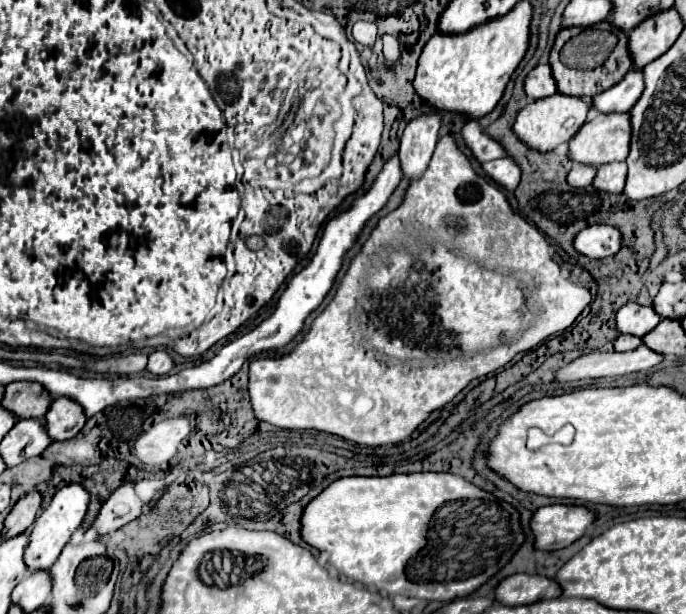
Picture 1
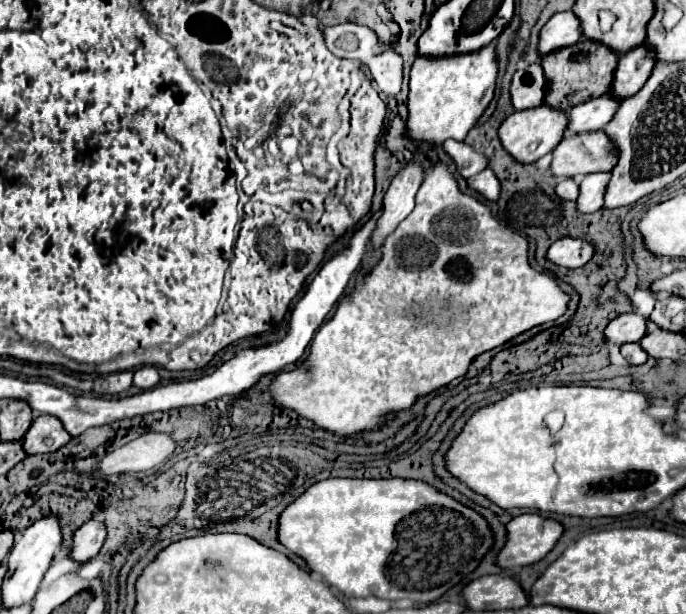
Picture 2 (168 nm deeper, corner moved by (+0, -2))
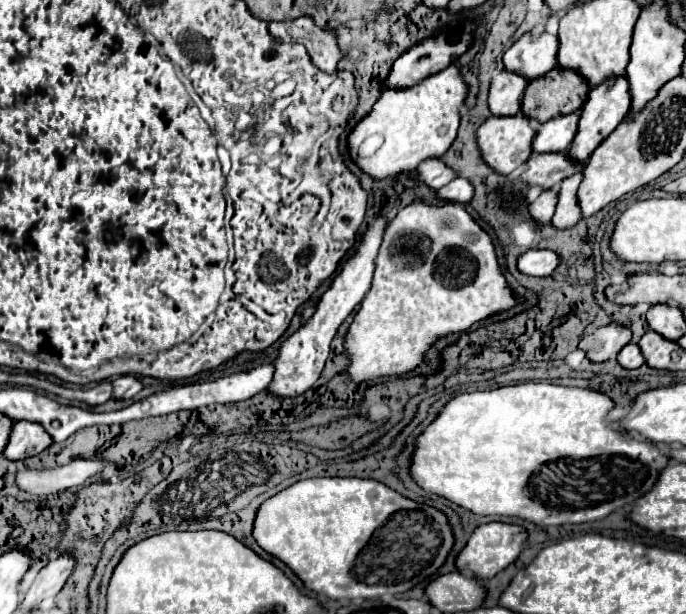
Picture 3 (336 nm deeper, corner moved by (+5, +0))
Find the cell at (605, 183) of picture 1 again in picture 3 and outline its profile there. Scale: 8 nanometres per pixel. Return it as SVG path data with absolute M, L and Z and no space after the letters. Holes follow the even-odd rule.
M574 173L574 175L566 177L560 183L556 213L554 213L552 221L550 221L552 227L556 227L556 229L570 229L570 227L574 227L582 219L582 213L580 213L578 203L576 203L578 181L582 181L582 175Z

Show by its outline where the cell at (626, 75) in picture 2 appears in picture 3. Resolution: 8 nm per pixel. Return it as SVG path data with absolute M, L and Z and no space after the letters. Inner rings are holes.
M614 77L614 81L604 81L602 85L590 89L586 105L580 109L580 121L578 121L578 131L570 143L570 149L566 151L568 159L574 163L586 163L592 151L618 127L618 123L624 119L626 109L630 109L630 97L626 89L626 79L624 77Z

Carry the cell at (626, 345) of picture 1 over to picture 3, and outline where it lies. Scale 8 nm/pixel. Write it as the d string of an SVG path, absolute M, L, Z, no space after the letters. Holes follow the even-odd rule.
M628 343L628 345L618 353L618 363L620 363L624 369L638 369L640 365L644 365L644 357L642 357L642 353L640 353L640 347Z

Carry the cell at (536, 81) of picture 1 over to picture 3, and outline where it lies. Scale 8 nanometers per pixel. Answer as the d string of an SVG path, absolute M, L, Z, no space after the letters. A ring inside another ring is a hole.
M502 71L500 75L496 75L490 83L490 93L488 93L490 113L494 117L518 115L526 85L528 81L522 81L522 77L514 77L514 73Z

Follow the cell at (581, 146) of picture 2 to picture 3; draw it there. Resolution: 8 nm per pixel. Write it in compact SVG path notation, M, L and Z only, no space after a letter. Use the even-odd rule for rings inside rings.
M542 153L528 157L526 171L520 175L520 179L530 187L538 185L542 189L554 189L560 185L560 181L580 171L582 167L584 165L578 165L578 169L574 169L574 165L566 165L564 153Z

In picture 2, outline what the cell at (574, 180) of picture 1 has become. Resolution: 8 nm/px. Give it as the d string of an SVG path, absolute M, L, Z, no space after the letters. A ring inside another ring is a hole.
M561 179L561 181L557 183L555 191L557 191L557 195L559 195L561 199L573 199L573 201L575 201L575 199L579 197L579 185L577 185L575 179Z

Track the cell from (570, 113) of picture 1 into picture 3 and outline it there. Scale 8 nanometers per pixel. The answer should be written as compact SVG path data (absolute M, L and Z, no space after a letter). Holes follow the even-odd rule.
M490 117L478 127L476 143L484 163L498 175L508 175L528 159L534 133L528 117Z

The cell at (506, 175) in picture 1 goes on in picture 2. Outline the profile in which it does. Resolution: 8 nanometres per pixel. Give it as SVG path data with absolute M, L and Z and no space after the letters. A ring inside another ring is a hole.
M485 169L485 171L477 173L475 177L471 177L469 187L475 189L477 193L481 193L483 197L491 199L491 201L497 201L501 197L501 181L493 173L493 169Z

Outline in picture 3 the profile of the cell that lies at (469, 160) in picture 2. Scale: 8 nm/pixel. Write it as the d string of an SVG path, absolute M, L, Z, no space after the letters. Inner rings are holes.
M440 159L424 161L416 169L418 169L416 179L422 181L424 185L428 185L430 189L440 189L454 179L454 173L450 173L450 169L446 169L446 165L442 165Z

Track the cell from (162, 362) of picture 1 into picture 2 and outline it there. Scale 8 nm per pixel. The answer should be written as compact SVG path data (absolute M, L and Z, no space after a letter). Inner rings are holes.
M143 365L135 371L135 379L133 379L133 385L139 387L139 389L151 389L159 383L159 369L155 365Z

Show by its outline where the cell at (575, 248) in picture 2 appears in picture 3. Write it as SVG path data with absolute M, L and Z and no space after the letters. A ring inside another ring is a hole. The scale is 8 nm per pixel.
M530 249L518 257L518 271L532 277L548 277L558 267L558 257L548 249Z

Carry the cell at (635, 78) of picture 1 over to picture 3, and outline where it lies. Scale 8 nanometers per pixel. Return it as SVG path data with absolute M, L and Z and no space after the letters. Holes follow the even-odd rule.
M578 111L538 125L532 139L532 153L564 153L570 147L570 137L574 137L576 127Z

